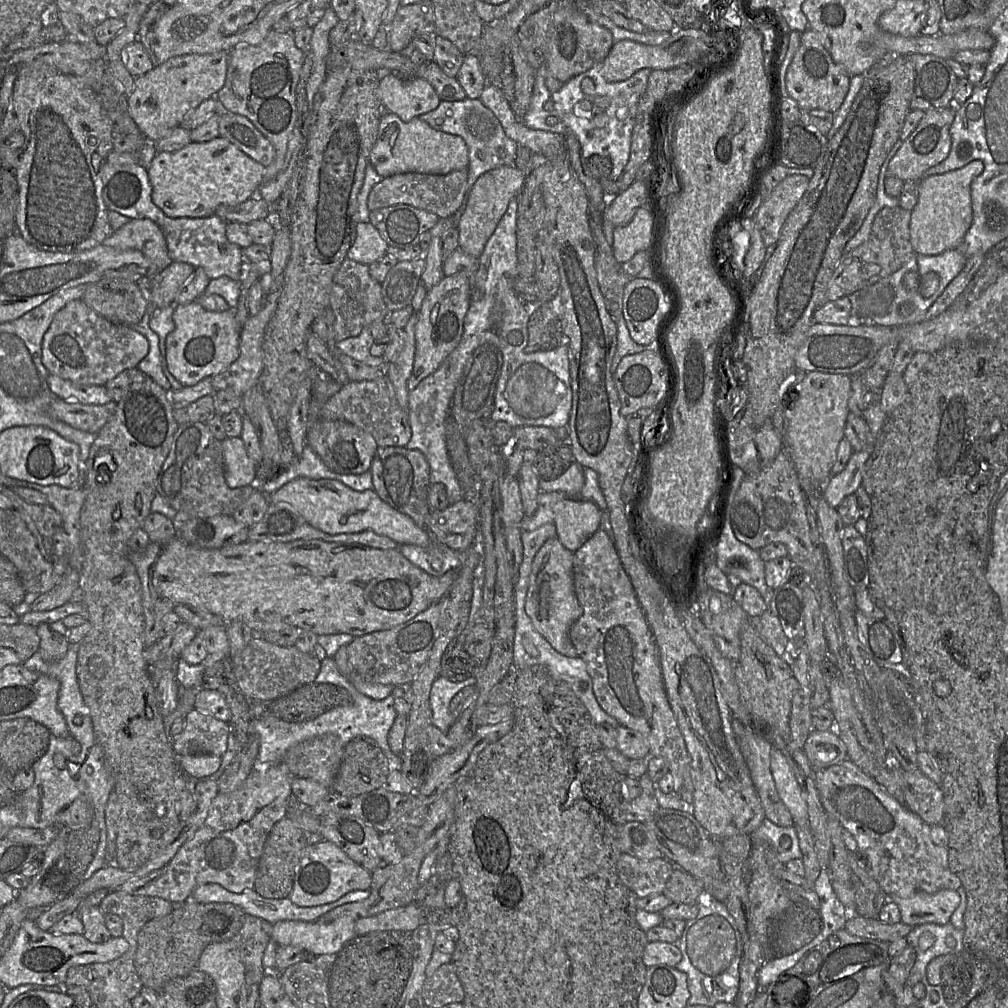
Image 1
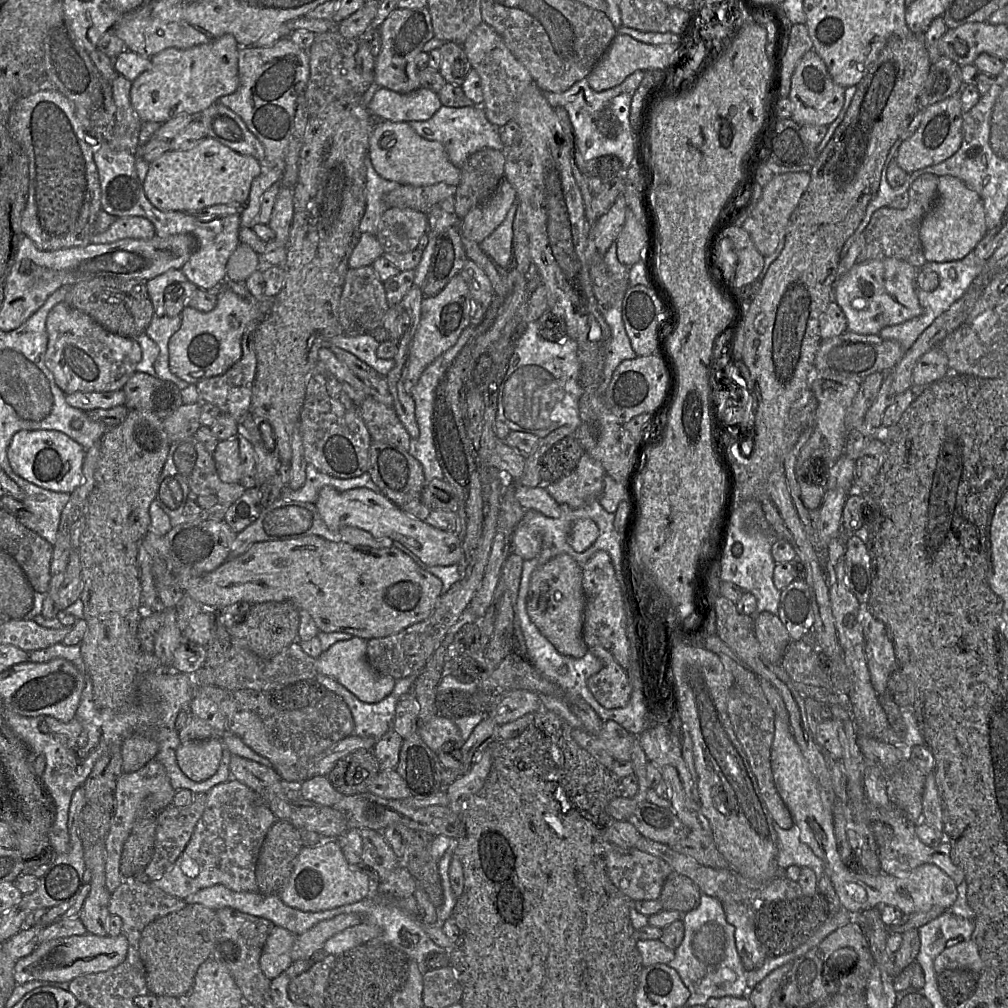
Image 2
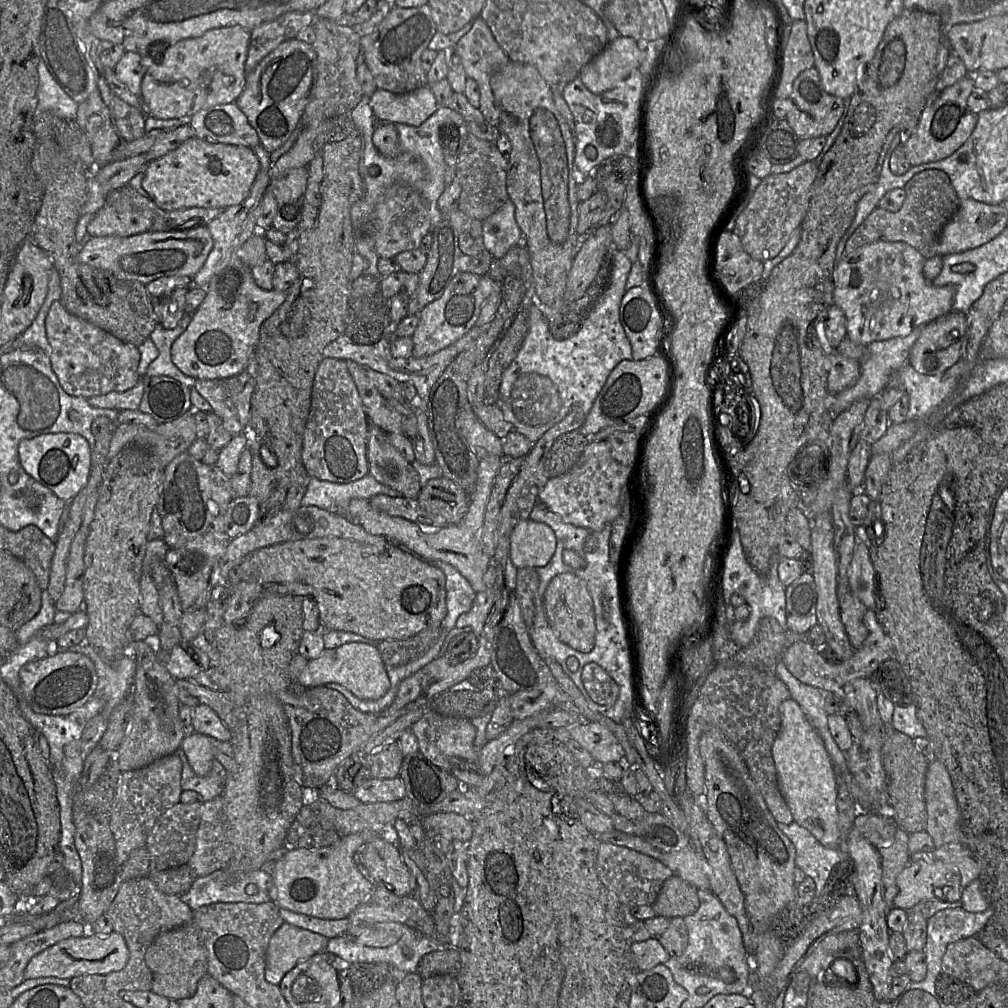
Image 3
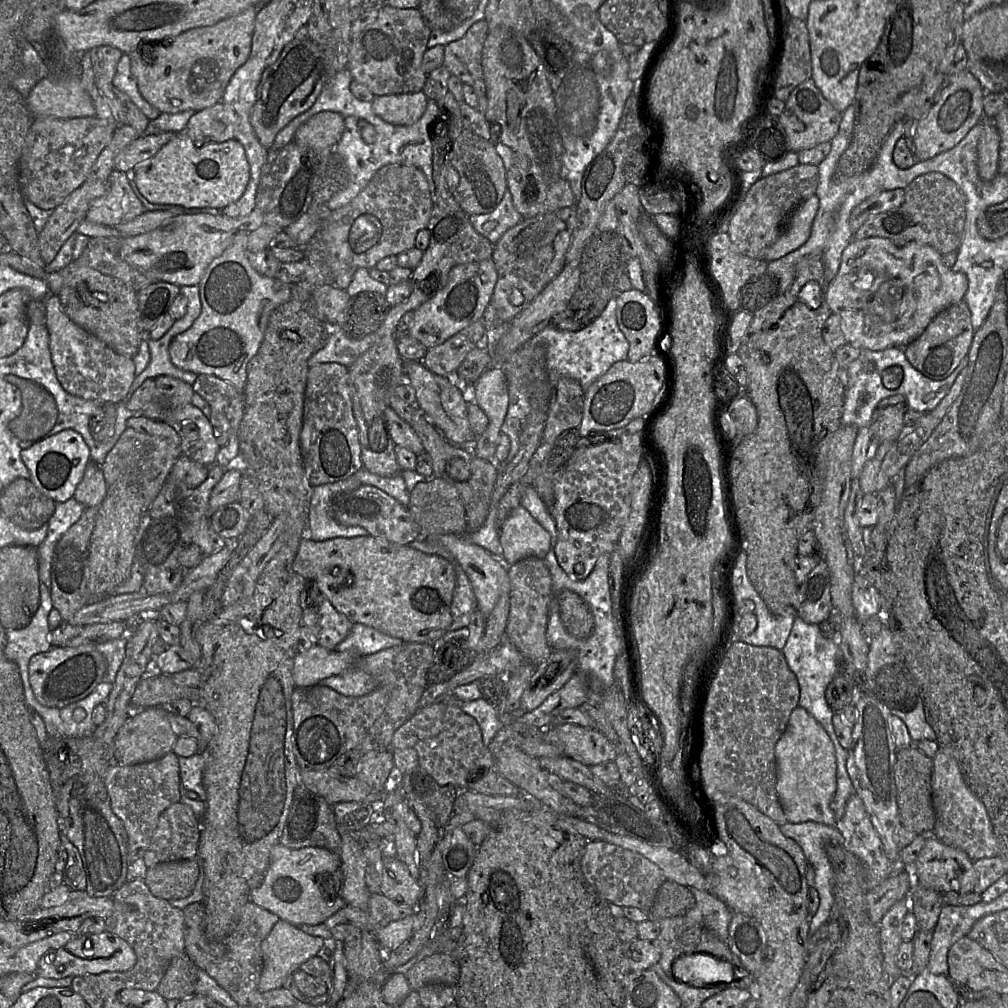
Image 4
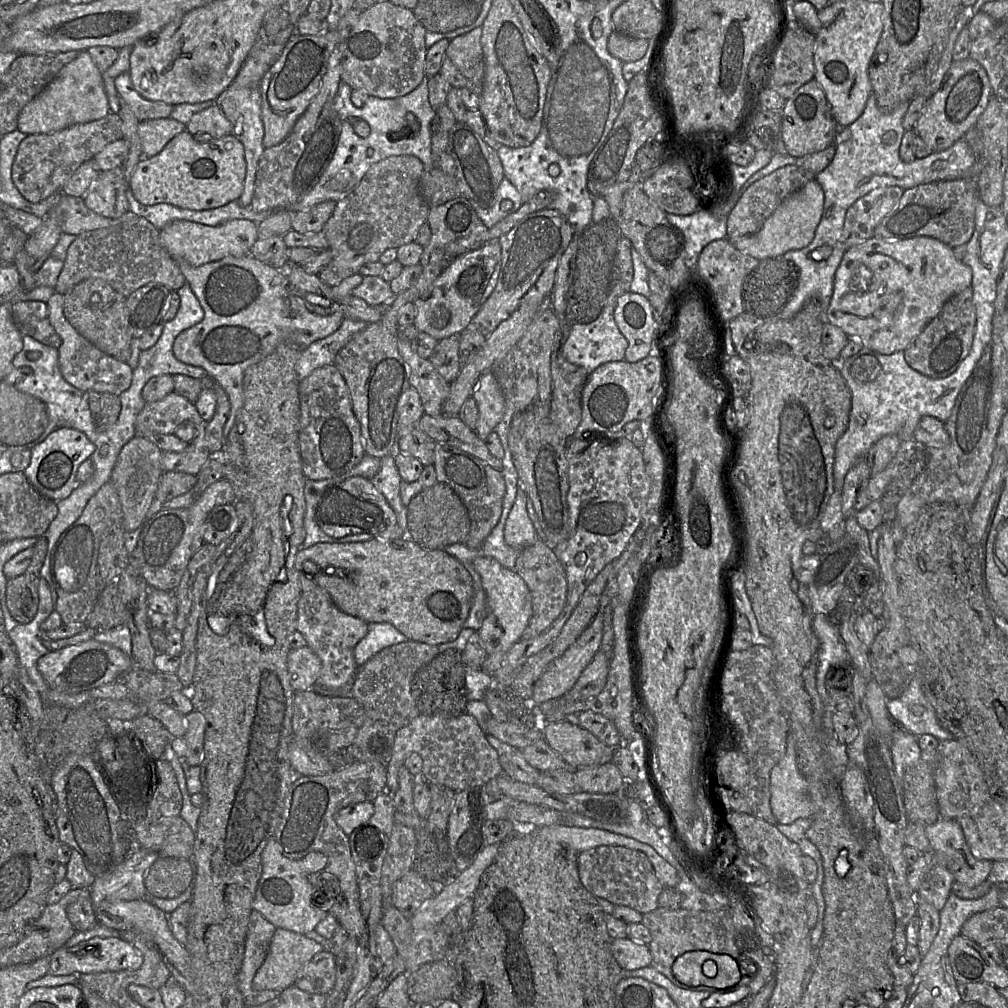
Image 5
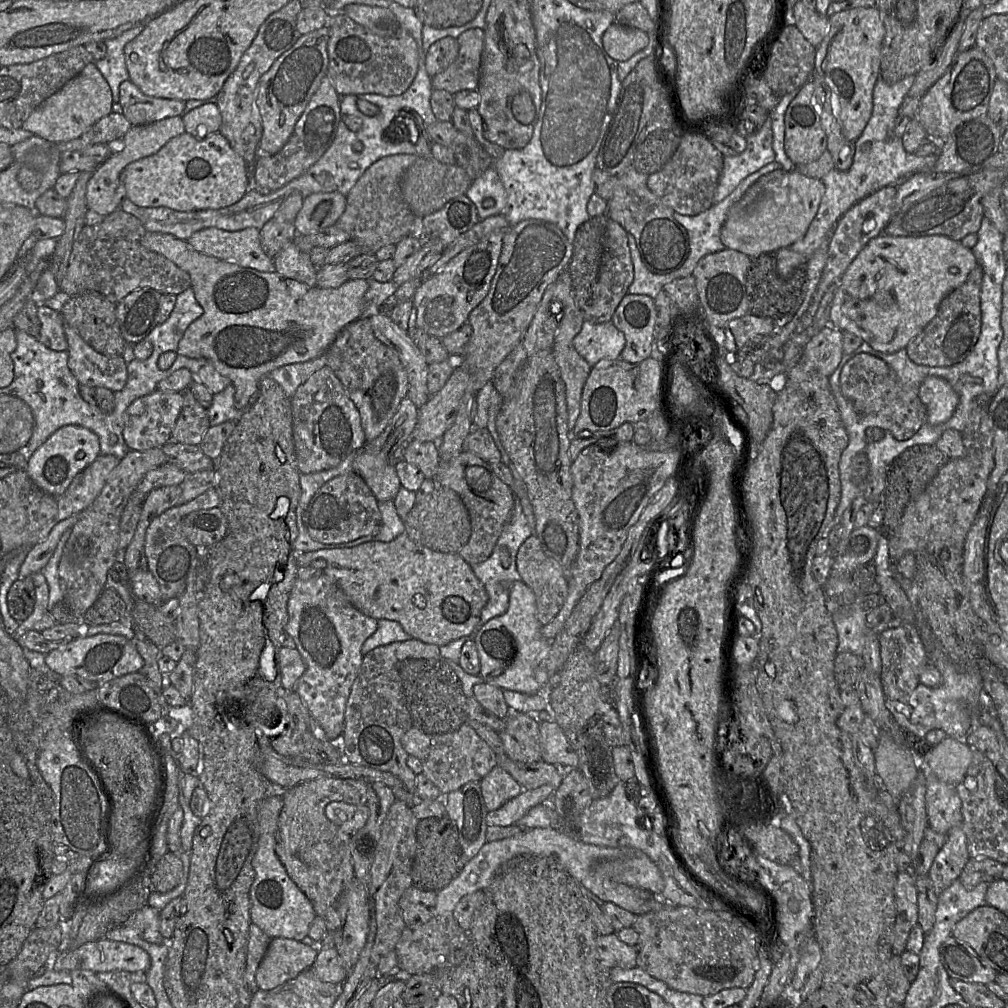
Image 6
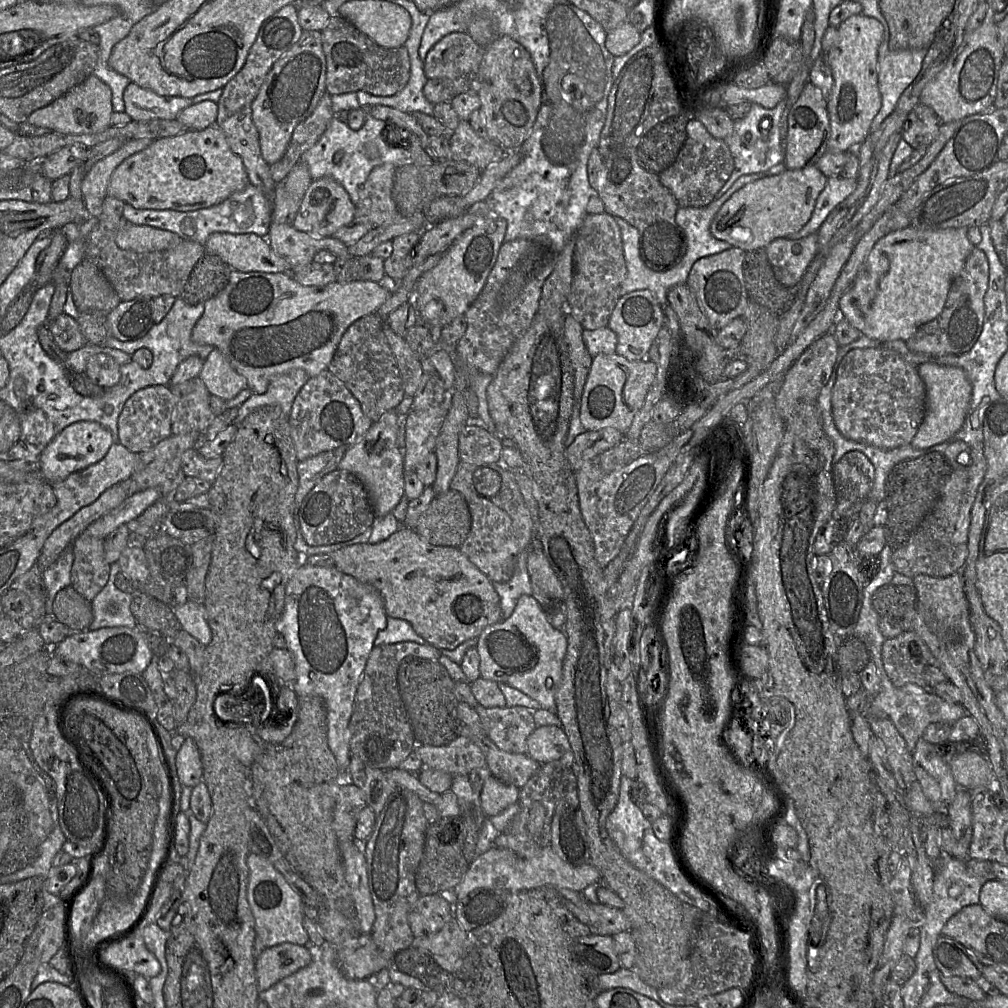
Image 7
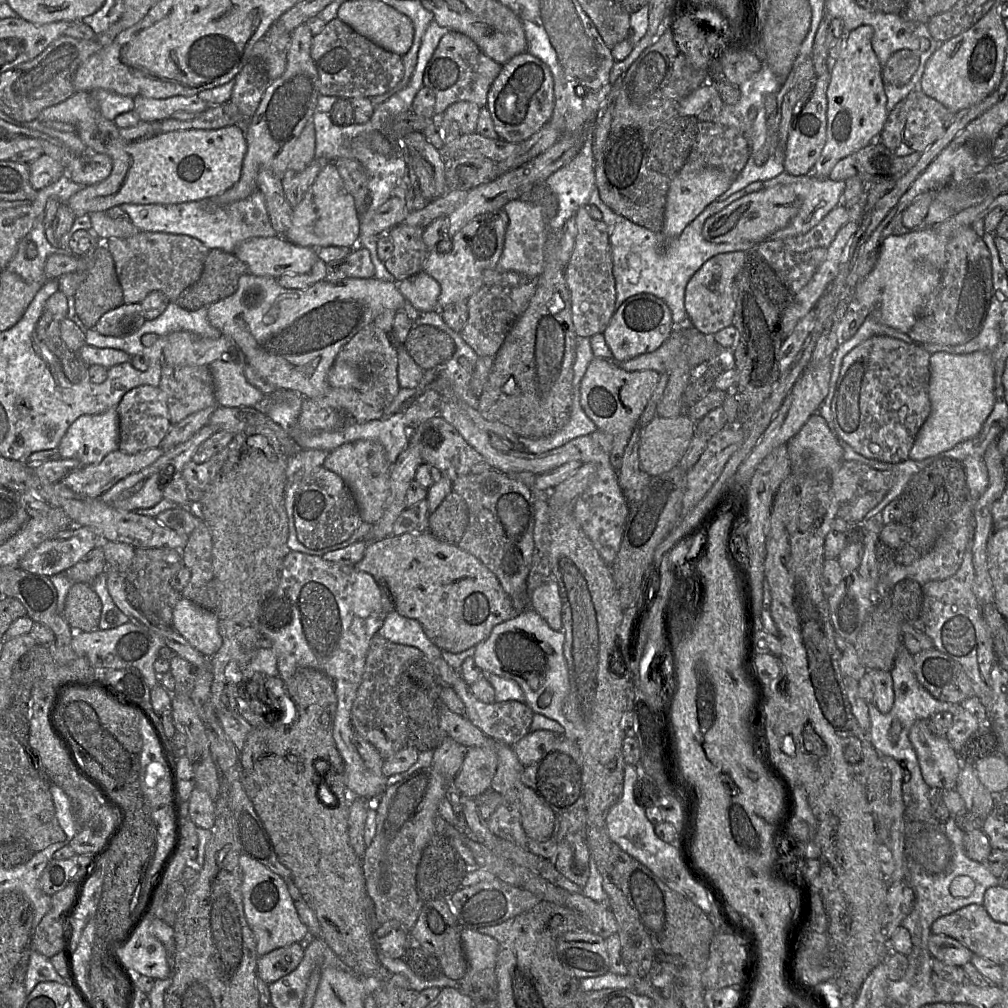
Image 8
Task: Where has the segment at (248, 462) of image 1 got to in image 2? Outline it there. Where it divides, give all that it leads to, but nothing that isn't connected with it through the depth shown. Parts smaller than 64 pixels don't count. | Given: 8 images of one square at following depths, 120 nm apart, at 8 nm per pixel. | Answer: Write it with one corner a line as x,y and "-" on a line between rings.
237,437
219,441
213,457
218,476
222,482
240,482
242,465

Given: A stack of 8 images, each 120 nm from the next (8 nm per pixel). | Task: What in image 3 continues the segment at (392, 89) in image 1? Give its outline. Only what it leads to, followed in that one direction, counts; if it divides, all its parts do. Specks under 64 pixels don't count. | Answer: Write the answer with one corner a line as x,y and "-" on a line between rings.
426,85
407,94
394,94
377,89
369,106
378,122
419,126
439,107
434,94

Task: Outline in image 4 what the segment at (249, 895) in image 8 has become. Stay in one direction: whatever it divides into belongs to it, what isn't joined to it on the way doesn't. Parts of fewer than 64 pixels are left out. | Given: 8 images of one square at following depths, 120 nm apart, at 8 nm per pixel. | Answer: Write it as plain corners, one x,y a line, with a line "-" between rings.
278,843
272,849
271,863
265,878
259,887
252,890
250,900
293,925
323,924
347,904
340,895
324,897
314,881
315,875
318,879
322,875
333,874
340,868
340,854
326,848
310,846
291,849

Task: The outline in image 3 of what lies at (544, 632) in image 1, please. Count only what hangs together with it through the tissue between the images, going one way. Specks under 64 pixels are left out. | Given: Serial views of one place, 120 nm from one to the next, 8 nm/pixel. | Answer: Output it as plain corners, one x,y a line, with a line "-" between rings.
573,572
556,575
544,595
546,617
557,637
571,648
591,652
596,642
596,617
592,596
587,584

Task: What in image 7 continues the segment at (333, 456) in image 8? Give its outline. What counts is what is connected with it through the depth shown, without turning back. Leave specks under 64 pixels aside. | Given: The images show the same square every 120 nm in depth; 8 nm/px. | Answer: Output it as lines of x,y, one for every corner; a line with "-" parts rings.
395,410
384,414
378,421
372,423
365,435
349,446
338,469
356,476
364,485
375,516
392,513
393,509
404,496
404,451
397,443
400,421

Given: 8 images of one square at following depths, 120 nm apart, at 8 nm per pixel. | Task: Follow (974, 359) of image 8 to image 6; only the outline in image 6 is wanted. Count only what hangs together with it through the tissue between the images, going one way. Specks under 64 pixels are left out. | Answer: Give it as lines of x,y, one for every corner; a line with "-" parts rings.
936,376
922,382
919,396
926,406
926,422
933,426
951,419
959,404
959,396
950,383

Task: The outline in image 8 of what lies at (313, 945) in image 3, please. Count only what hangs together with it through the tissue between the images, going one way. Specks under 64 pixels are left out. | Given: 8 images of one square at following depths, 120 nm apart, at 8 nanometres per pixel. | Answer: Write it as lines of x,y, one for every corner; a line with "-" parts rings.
293,943
258,956
257,976
268,985
276,982
297,968
304,953
305,949
302,943

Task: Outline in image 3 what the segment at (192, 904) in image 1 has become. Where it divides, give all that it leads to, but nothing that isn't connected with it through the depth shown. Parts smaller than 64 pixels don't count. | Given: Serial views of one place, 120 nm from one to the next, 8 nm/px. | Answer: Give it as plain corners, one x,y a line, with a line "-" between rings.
192,920
160,933
147,949
145,962
153,975
151,990
154,993
176,1001
192,997
208,969
207,950
200,929

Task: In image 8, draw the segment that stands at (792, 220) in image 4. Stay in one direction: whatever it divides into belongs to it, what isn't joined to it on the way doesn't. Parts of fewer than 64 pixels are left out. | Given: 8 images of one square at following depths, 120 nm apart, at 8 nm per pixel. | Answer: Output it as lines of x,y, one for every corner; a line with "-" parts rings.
791,185
763,188
735,200
718,213
706,219
702,235
712,243
760,243
789,225
797,215
801,199

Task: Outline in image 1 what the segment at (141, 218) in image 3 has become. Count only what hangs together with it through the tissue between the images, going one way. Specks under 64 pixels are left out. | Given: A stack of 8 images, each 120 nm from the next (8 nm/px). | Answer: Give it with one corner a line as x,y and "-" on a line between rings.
132,219
113,231
102,243
118,250
139,250
156,266
156,273
173,260
159,226
150,219

